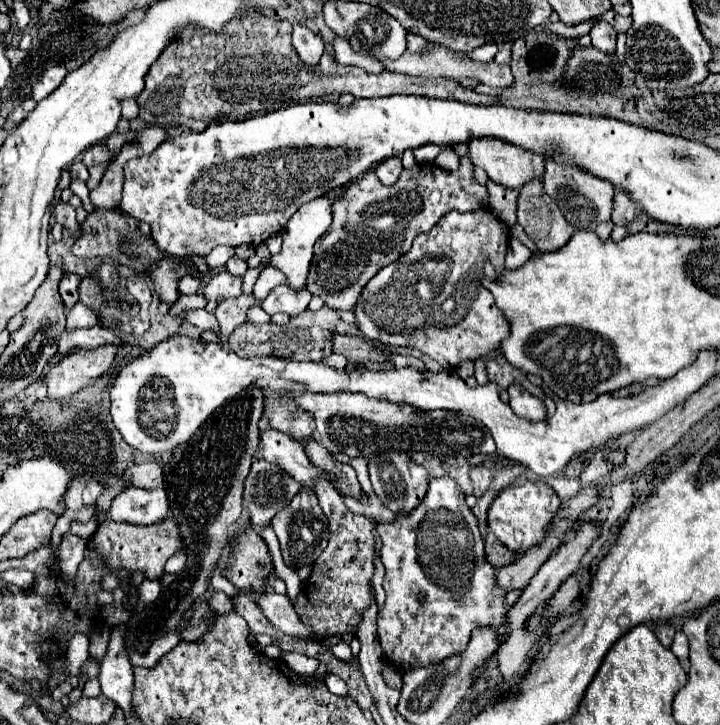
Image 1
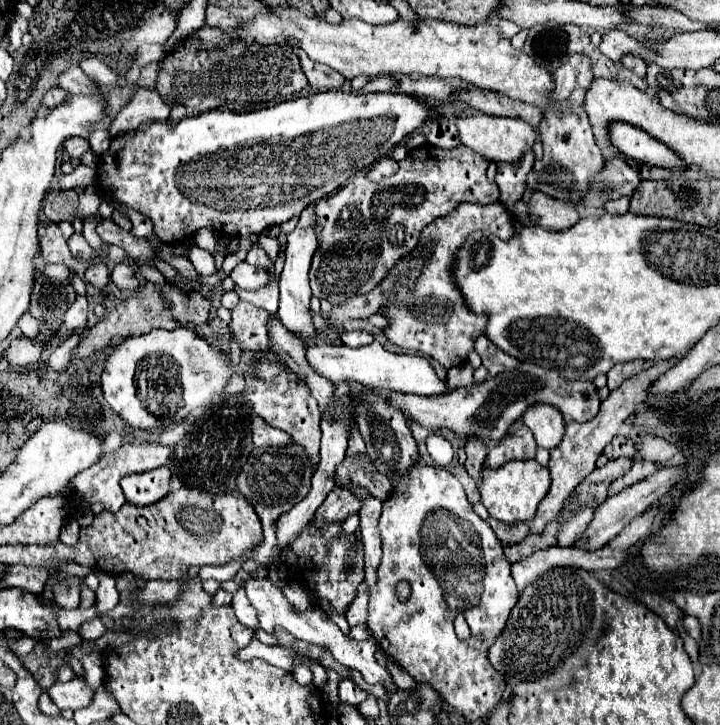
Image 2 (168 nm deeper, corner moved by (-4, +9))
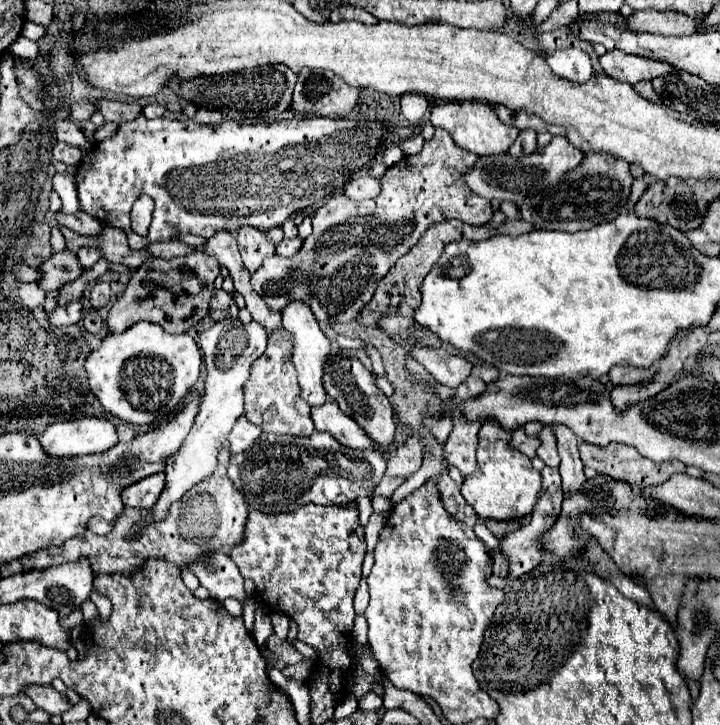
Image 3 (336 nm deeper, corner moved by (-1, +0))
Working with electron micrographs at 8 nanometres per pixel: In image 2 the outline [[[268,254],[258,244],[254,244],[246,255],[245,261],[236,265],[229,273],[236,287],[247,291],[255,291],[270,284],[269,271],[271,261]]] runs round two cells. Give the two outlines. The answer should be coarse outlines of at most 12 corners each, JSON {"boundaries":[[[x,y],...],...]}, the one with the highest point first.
{"boundaries":[[[254,244],[245,261],[271,271],[271,261],[263,248]],[[241,261],[228,275],[236,287],[255,291],[270,284],[269,271]]]}

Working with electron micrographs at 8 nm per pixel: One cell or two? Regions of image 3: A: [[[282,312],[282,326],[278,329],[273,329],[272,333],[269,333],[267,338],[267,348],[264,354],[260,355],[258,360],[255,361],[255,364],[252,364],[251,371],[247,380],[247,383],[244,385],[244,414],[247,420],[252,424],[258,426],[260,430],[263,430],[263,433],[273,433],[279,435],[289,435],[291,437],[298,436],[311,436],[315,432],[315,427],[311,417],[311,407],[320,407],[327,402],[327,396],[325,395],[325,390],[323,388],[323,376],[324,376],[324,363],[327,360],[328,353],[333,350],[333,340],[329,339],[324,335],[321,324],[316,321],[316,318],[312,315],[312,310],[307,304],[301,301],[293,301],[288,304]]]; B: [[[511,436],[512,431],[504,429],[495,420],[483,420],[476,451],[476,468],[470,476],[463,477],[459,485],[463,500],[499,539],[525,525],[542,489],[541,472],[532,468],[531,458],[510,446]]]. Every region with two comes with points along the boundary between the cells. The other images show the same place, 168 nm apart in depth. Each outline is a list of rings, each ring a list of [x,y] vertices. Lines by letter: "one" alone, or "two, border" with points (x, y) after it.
A: two, border (282, 325), (292, 337), (291, 360), (296, 372), (296, 386), (299, 396), (310, 407)
B: two, border (525, 519), (499, 520), (488, 518), (485, 521)

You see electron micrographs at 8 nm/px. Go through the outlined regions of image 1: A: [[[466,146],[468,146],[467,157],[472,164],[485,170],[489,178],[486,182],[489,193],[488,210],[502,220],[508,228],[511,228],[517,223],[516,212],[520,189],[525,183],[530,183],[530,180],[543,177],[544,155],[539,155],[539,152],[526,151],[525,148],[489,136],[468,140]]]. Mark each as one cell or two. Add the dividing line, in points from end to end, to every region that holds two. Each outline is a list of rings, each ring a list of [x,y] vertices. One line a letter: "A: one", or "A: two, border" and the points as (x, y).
A: two, border (489, 179), (503, 186), (517, 187), (519, 189)

